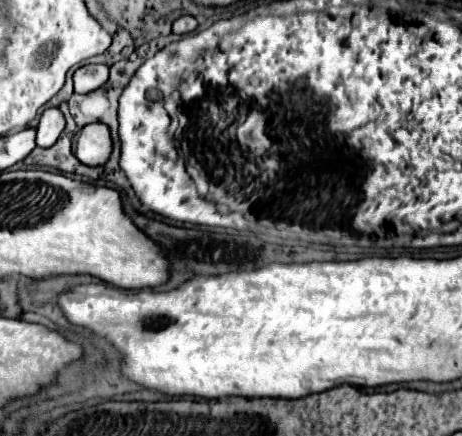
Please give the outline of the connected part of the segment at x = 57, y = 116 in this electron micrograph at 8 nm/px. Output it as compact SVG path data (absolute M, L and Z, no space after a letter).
M49 107L43 111L41 121L37 125L37 145L39 147L51 147L61 131L65 129L65 117L59 107Z

